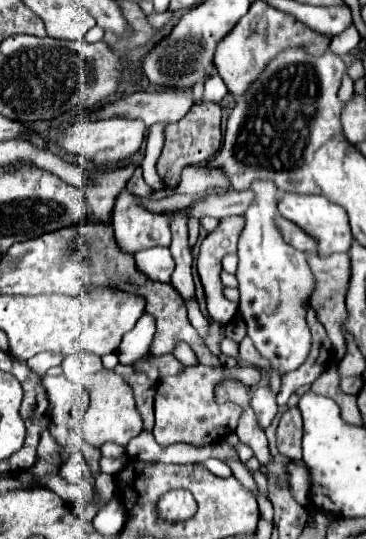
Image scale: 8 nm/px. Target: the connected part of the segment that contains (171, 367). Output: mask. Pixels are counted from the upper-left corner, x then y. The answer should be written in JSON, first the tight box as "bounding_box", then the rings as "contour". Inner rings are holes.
{"bounding_box":[132,354,184,380],"contour":[[[146,354],[142,358],[138,358],[134,364],[132,364],[138,372],[146,374],[150,380],[160,380],[168,374],[178,374],[184,366],[172,356],[172,354],[164,354],[164,356],[152,356],[152,354]]]}

